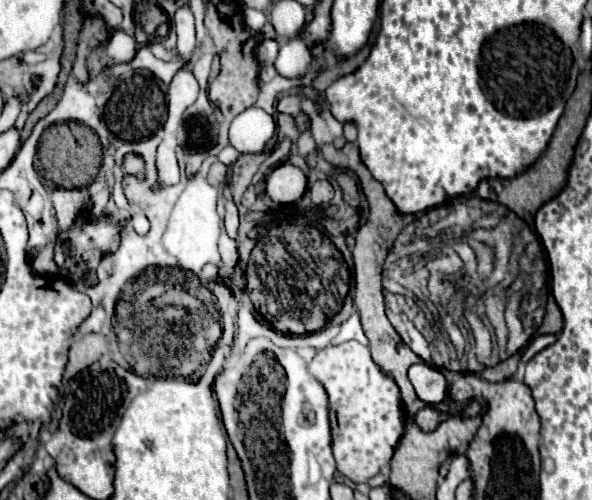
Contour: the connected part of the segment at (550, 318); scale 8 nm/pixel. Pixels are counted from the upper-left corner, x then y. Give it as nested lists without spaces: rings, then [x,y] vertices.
[[[550,297],[548,299],[548,305],[546,305],[546,315],[544,315],[544,321],[538,329],[540,335],[544,333],[550,333],[550,335],[558,335],[562,329],[562,317],[560,317],[560,309],[556,305],[556,301]]]

